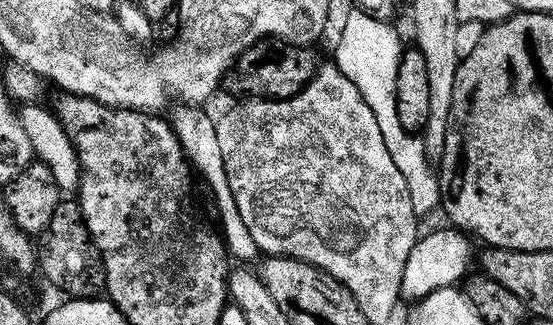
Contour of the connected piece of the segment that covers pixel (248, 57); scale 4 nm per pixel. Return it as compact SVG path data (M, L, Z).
M267 37L259 42L254 43L254 45L250 48L246 48L243 52L240 53L240 55L236 57L235 64L226 75L226 87L228 86L228 90L230 93L240 94L236 96L243 96L245 99L248 100L279 100L281 98L293 98L295 94L298 93L300 90L304 90L308 81L310 81L312 77L316 75L318 69L318 61L316 62L316 54L314 51L312 51L312 49L313 47L308 44L297 44L295 41L292 40Z

